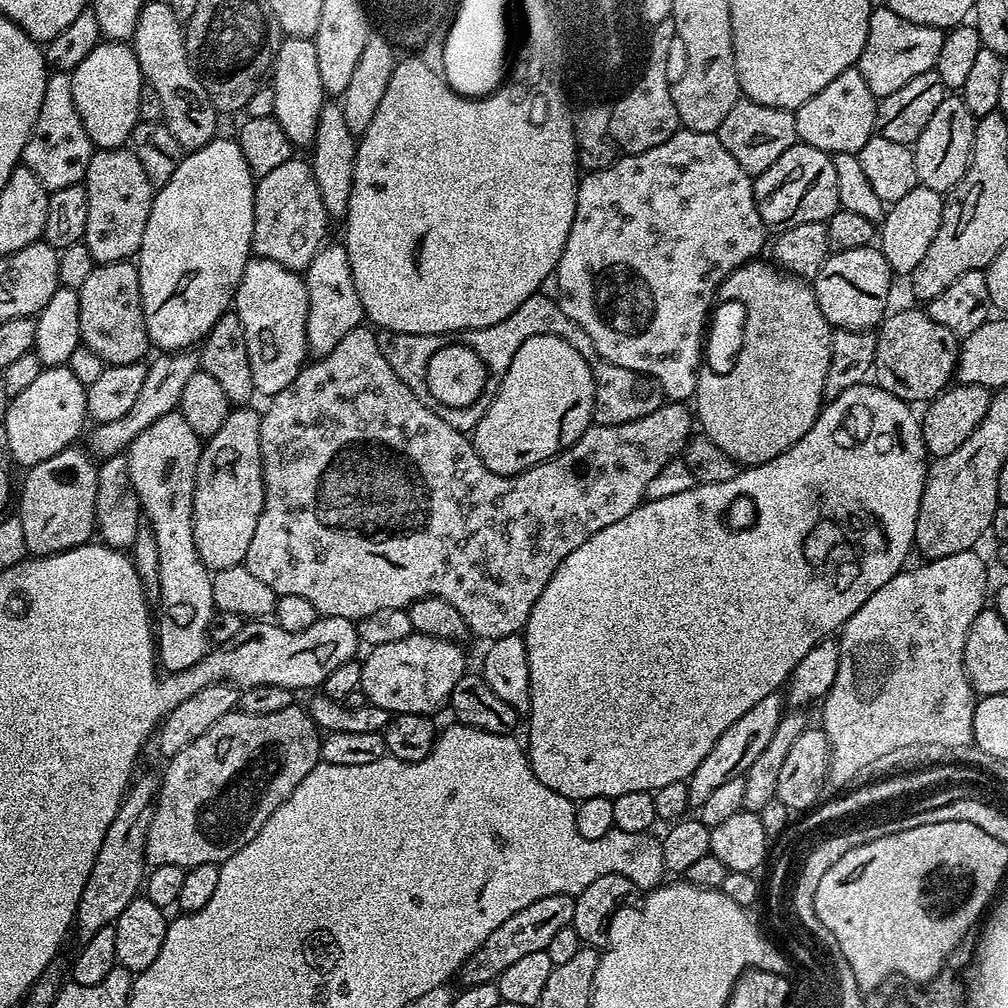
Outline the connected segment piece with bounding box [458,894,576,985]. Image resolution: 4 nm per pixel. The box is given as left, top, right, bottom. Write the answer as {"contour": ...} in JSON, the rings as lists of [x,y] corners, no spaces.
{"contour":[[[550,894],[546,898],[538,898],[538,902],[530,902],[526,910],[518,910],[518,914],[506,918],[506,922],[502,922],[502,926],[498,926],[498,930],[494,930],[494,934],[490,934],[486,942],[482,942],[478,951],[464,961],[458,973],[459,979],[464,979],[465,985],[487,984],[495,981],[502,970],[506,970],[506,966],[518,962],[518,958],[547,950],[550,938],[554,938],[558,930],[571,925],[575,905],[573,897],[562,894]]]}

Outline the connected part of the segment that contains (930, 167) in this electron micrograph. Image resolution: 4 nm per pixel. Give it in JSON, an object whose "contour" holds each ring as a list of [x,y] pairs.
{"contour":[[[945,95],[938,110],[934,110],[930,122],[926,122],[926,130],[922,130],[922,134],[916,139],[912,148],[919,187],[947,194],[964,177],[972,157],[977,119],[970,106],[966,106],[963,95]]]}

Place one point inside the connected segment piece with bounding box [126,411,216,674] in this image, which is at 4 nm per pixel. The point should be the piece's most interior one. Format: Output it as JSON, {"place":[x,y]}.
{"place":[163,460]}

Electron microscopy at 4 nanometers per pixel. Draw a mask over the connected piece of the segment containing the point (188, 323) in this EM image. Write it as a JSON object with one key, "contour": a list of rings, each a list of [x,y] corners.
{"contour":[[[213,138],[206,146],[193,148],[185,155],[184,159],[180,161],[178,170],[174,170],[173,176],[170,177],[170,182],[159,185],[158,191],[152,197],[150,218],[146,218],[146,234],[142,234],[142,246],[138,253],[140,297],[142,298],[142,310],[146,318],[149,341],[155,347],[157,344],[161,353],[188,350],[203,341],[214,326],[214,322],[218,322],[218,318],[222,318],[222,314],[233,307],[236,299],[236,287],[242,278],[242,270],[246,270],[249,259],[253,255],[252,235],[254,234],[254,194],[256,193],[254,177],[239,143],[235,139],[220,139]]]}

